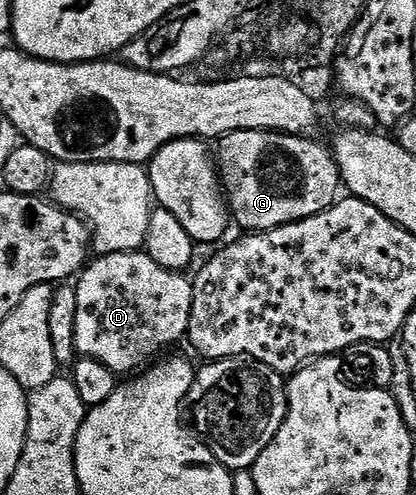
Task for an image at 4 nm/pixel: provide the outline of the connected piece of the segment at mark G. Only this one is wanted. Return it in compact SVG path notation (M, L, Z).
M235 131L229 133L226 137L220 138L215 145L215 164L217 172L221 179L221 187L227 202L227 208L231 214L232 220L237 221L242 225L242 230L245 231L264 231L267 229L274 229L280 225L290 225L296 221L307 219L311 215L319 215L325 209L333 206L334 201L338 200L339 193L337 189L342 188L341 175L337 171L337 162L333 160L332 152L328 148L325 149L317 141L312 141L314 138L309 135L294 135L291 133L272 133L271 131Z

